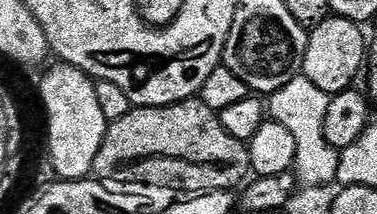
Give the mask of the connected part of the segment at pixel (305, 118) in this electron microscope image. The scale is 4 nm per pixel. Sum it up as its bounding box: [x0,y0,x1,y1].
[267,74,341,187]

